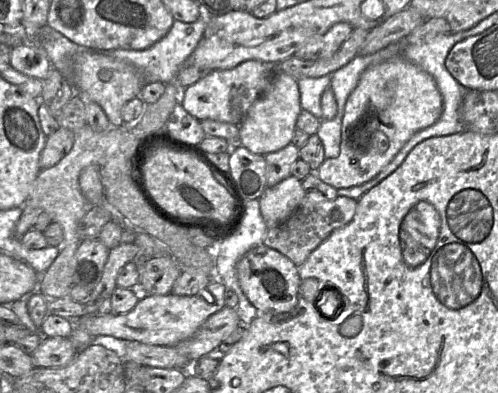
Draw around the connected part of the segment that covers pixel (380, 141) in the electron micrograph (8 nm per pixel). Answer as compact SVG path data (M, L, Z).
M403 56L395 57L386 62L373 65L366 69L357 84L354 90L349 95L345 108L344 115L342 119L342 128L341 128L341 144L340 144L340 154L336 158L325 158L323 163L320 165L316 172L316 175L326 184L333 186L336 189L339 188L350 188L354 186L362 185L371 179L373 179L390 161L395 157L399 150L404 146L404 144L410 139L410 137L438 121L443 112L443 99L441 93L437 87L435 80L424 70L416 66L415 64L409 62Z

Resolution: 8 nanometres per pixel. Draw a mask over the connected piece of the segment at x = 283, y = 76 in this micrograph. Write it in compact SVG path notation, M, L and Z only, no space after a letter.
M277 71L266 91L254 102L239 125L241 144L254 154L265 156L276 152L291 143L296 130L297 118L302 111L298 81L285 72Z

